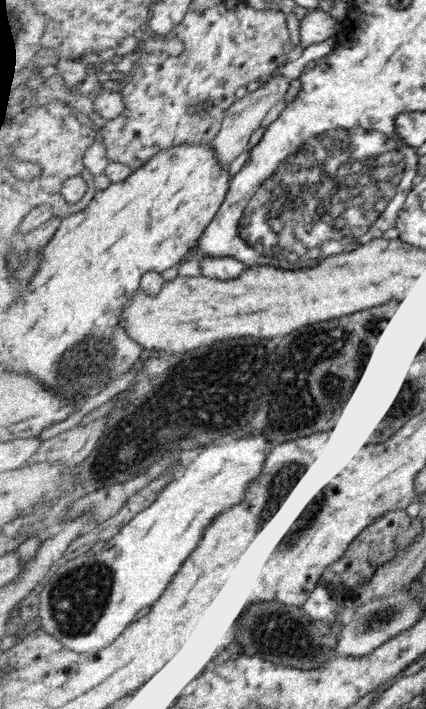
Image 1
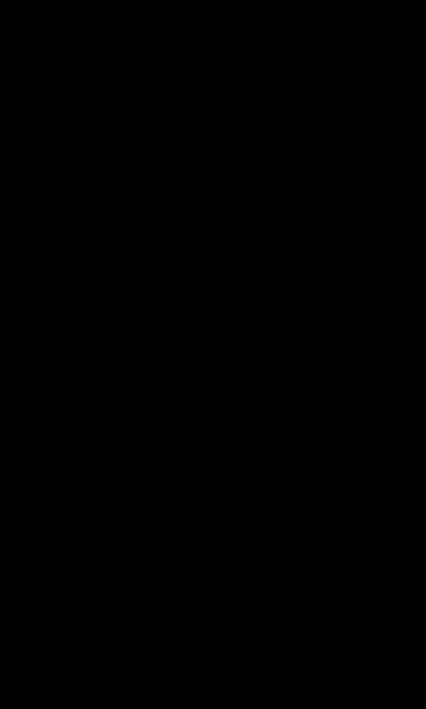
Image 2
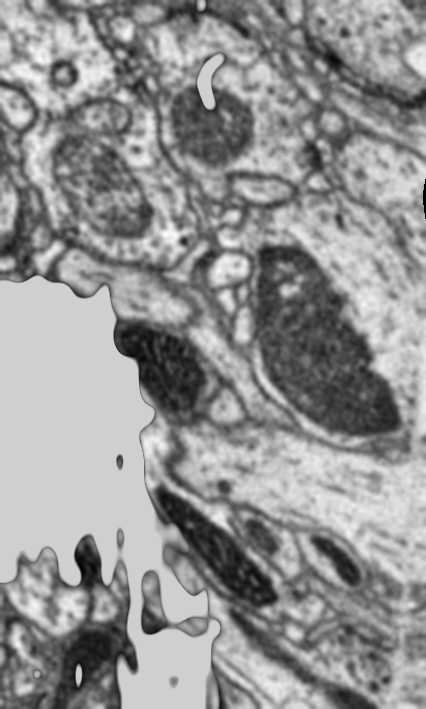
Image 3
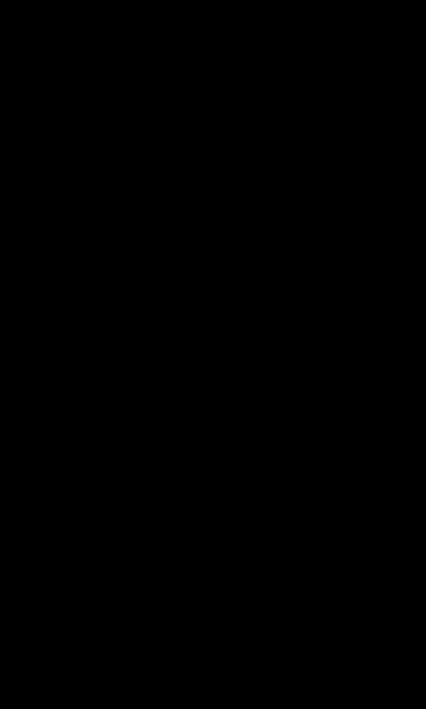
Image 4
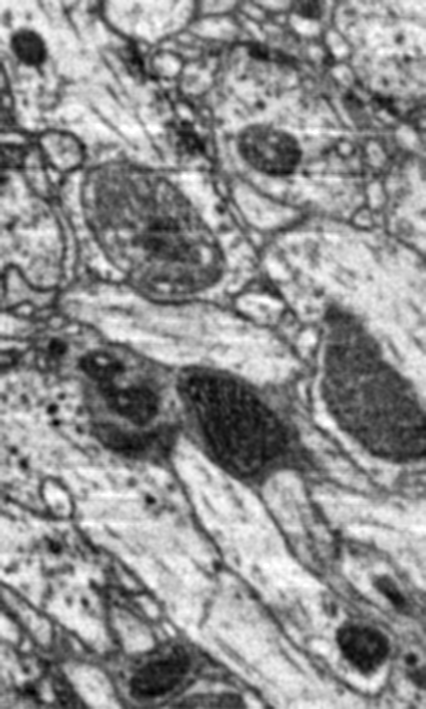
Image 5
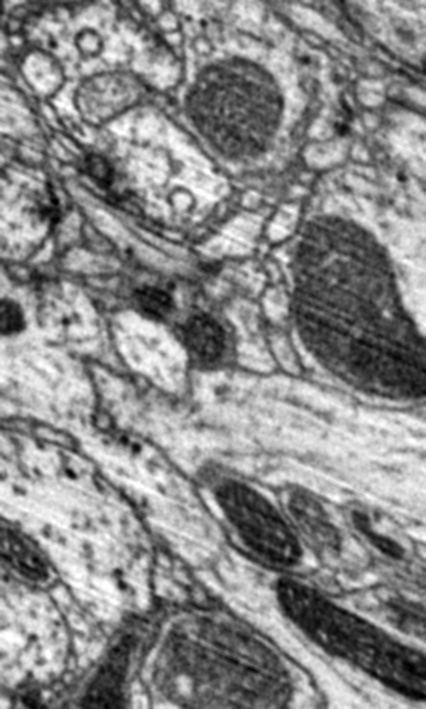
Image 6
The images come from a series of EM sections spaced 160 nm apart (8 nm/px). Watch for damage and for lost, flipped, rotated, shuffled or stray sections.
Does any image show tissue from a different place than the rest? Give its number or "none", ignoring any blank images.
none

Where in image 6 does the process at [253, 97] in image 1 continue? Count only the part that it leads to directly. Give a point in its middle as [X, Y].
[319, 155]

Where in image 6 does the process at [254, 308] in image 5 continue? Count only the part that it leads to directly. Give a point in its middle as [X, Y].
[285, 222]

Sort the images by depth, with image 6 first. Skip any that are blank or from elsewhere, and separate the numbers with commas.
6, 3, 5, 1

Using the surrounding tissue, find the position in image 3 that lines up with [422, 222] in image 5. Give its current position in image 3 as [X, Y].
[373, 182]

